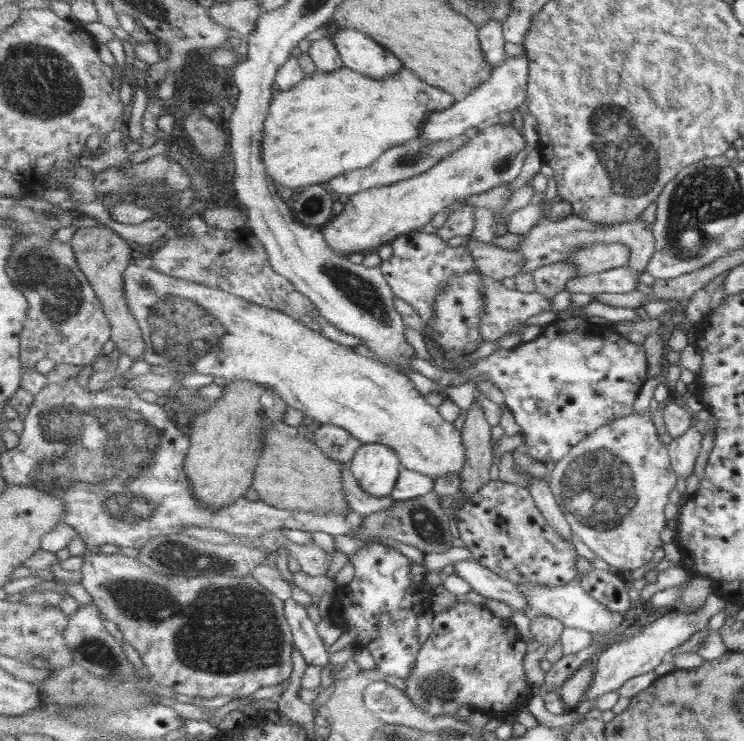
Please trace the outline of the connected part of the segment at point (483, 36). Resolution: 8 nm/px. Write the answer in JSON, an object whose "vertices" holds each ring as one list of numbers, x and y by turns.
{"vertices":[[491,19,480,28,480,41,488,63,497,68,506,62,506,42,502,23,497,19]]}

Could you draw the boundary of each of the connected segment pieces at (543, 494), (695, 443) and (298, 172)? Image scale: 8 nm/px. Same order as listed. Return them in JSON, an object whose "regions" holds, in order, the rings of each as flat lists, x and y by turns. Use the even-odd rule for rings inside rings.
{"regions":[[[536,479,531,483,530,491,544,517,571,543,573,530,549,483]],[[692,424,681,436,672,438,667,446,677,477,684,481,691,475,692,468,697,465,700,442,701,434]],[[345,66,331,72,317,70,291,90,276,90,268,120,265,121,262,159,274,182,291,190,302,191,305,187,326,183,345,172,371,166,387,150,419,137,432,112,447,110,456,102,452,94,425,82,407,67,380,79],[421,94,428,98,426,104,421,104]]]}

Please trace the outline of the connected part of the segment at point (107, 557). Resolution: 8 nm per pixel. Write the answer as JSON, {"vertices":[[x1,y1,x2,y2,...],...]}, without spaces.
{"vertices":[[86,552,83,555,84,563,81,567,81,584,86,592,91,596,100,612,120,629,123,640,131,645,139,654,140,660,151,673,151,677,159,683,159,686,172,688,175,693,187,695,188,697,215,698,215,696,247,697,257,692,260,688,280,685,283,680,289,679,293,672,293,649,295,647,292,626,288,623,285,614,284,602,272,594,265,586,261,586,255,578,251,576,197,576,186,577,183,575,163,574,161,571,149,568,145,563,137,560,136,557,117,554,103,554,101,552]]}

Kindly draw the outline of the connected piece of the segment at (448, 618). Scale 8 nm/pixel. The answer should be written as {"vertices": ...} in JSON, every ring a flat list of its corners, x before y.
{"vertices":[[459,598,451,609,434,615,432,633,422,644,415,668,407,680,406,696,415,707,423,711,435,709,439,716,453,717,461,706,467,705,474,713,481,711,490,717,499,715,500,719,506,719,509,713,518,711,531,698,531,682,523,668,527,644,509,618,499,618,483,605]]}

